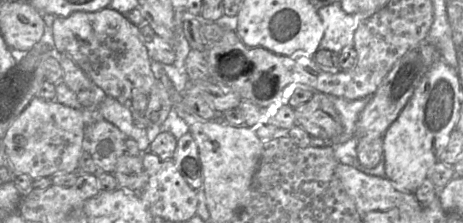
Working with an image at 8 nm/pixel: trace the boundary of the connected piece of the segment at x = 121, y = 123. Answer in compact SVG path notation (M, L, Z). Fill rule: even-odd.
M105 96L97 107L100 117L115 125L128 138L136 141L139 150L143 153L149 151L152 142L147 137L147 128L140 129L133 123L130 109L116 99Z

